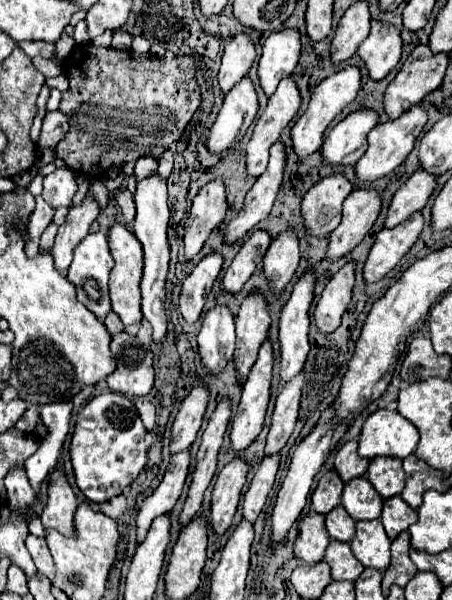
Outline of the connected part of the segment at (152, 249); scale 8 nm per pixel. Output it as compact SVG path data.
M153 172L151 176L137 182L135 190L135 220L133 220L133 234L143 244L145 252L145 266L143 266L143 278L141 278L141 310L143 316L149 320L153 328L153 340L161 344L167 334L167 316L163 308L165 300L165 278L167 278L167 266L169 266L169 244L167 244L167 222L169 222L169 208L167 208L167 186L165 180Z

